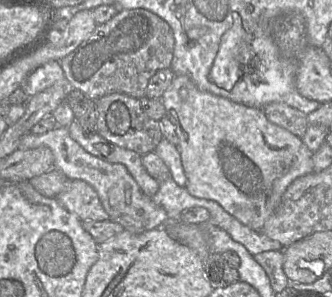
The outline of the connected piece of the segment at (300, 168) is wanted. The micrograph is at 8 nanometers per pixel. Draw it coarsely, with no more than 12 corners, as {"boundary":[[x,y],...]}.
{"boundary":[[175,75],[161,100],[197,198],[256,232],[313,152]]}

